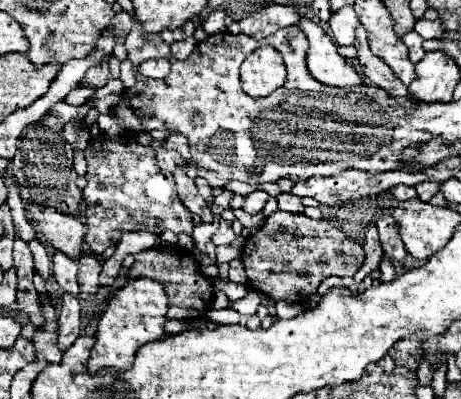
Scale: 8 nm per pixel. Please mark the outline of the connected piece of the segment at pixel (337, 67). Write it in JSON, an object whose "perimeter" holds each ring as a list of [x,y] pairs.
{"perimeter":[[[301,18],[299,26],[309,40],[307,68],[315,80],[329,86],[361,86],[363,84],[363,78],[355,72],[353,66],[347,64],[343,56],[337,54],[337,46],[319,24],[311,22],[309,18]]]}

